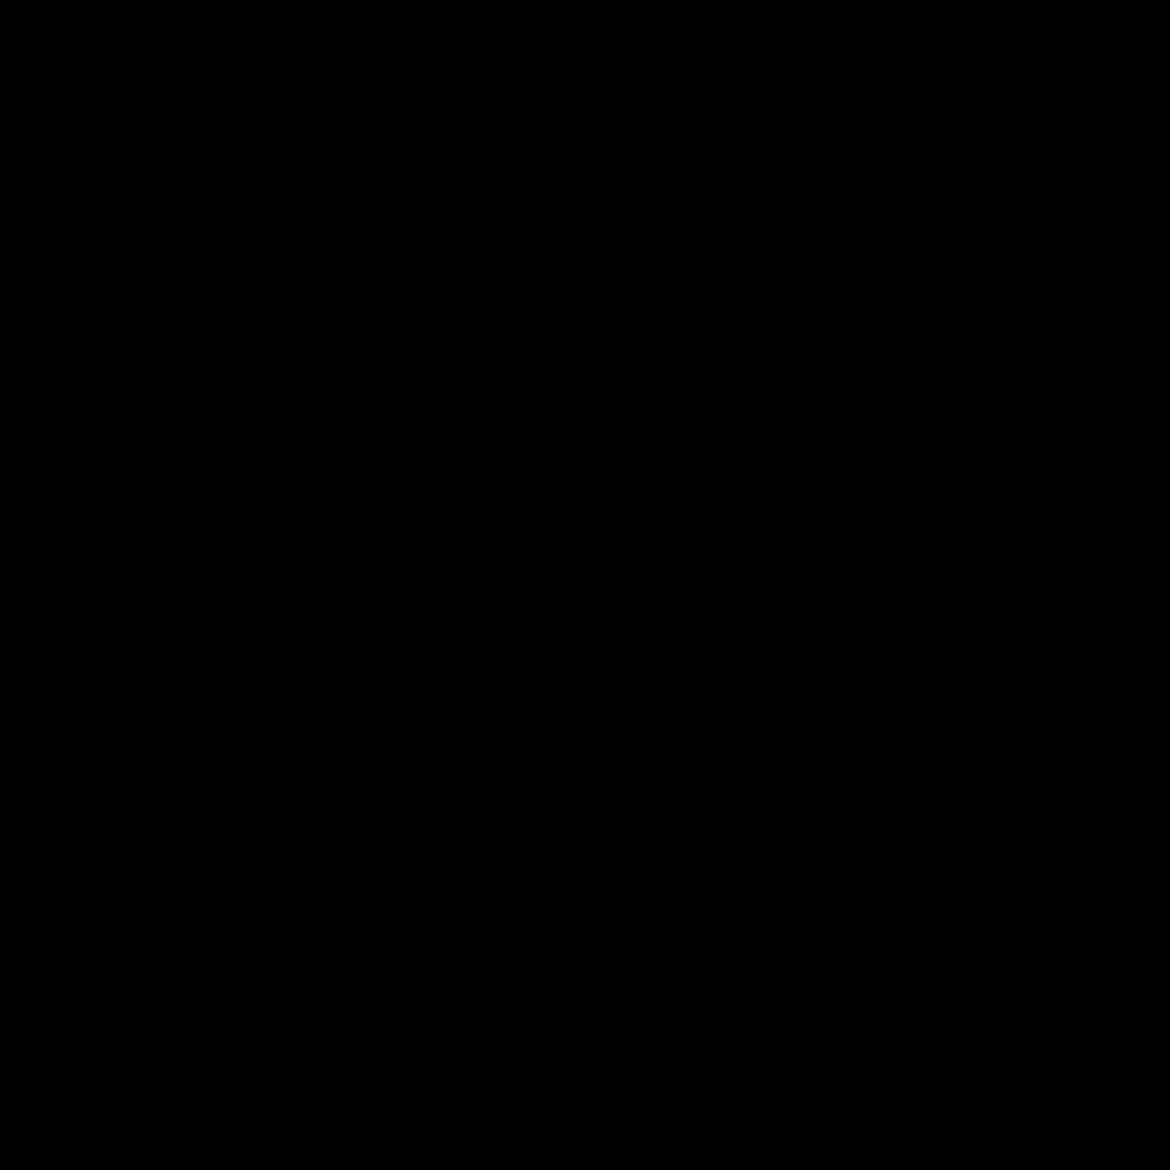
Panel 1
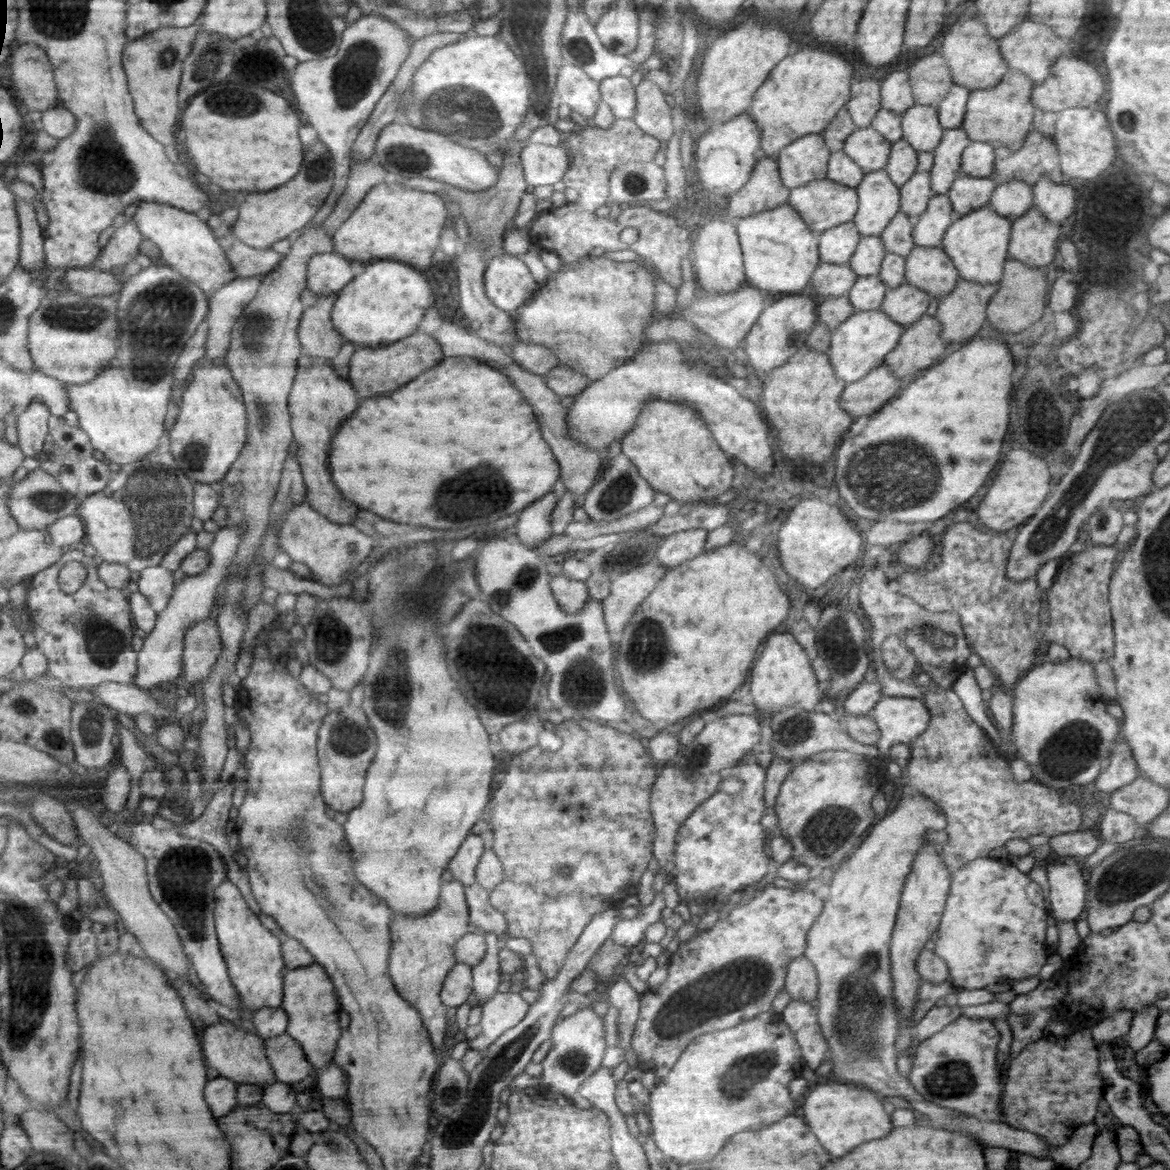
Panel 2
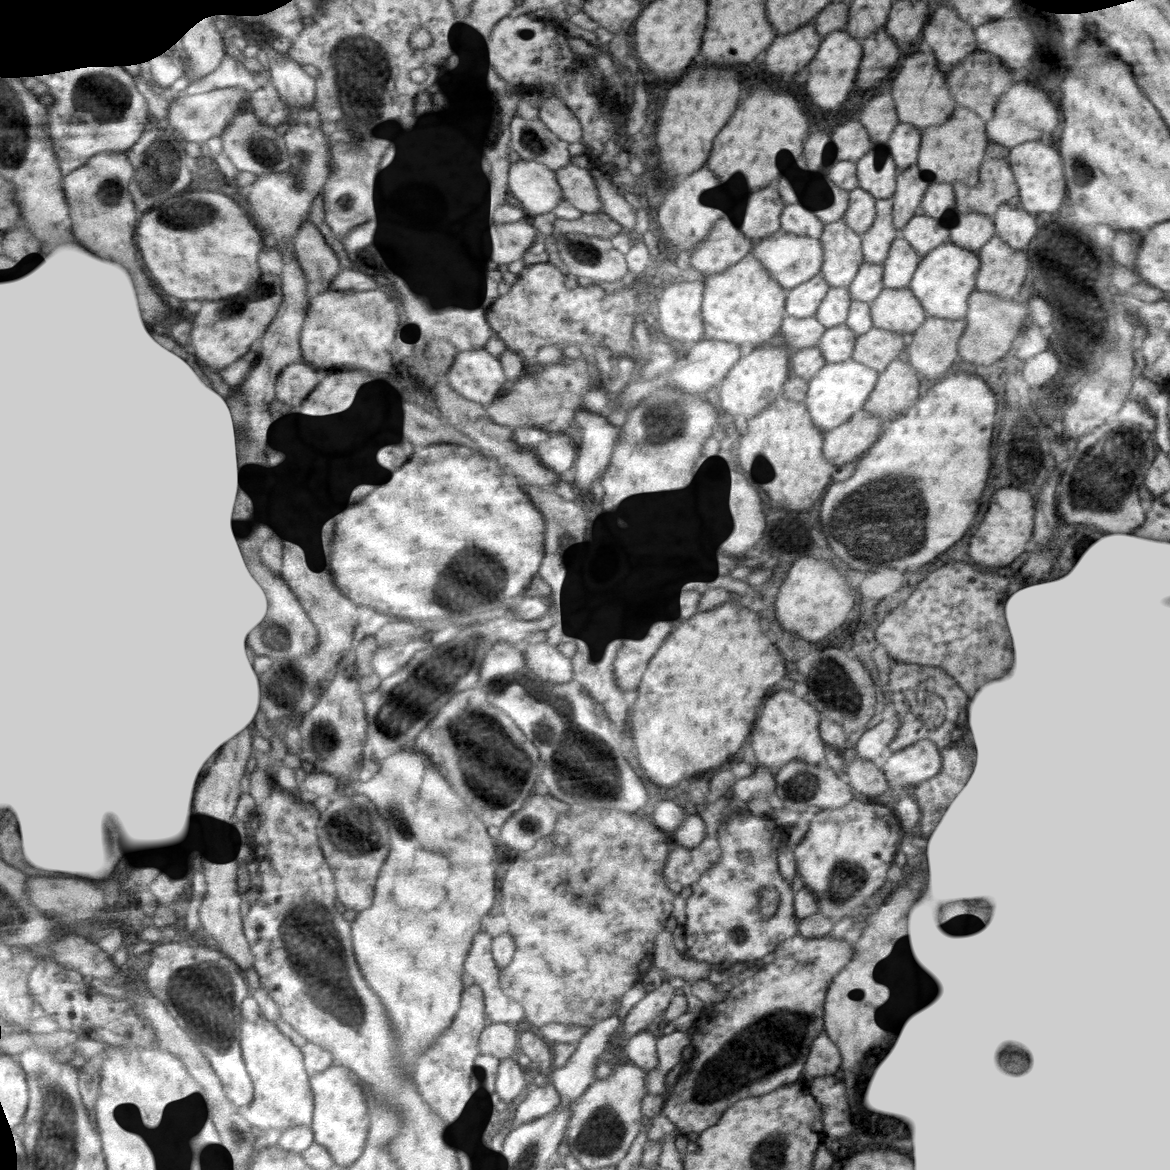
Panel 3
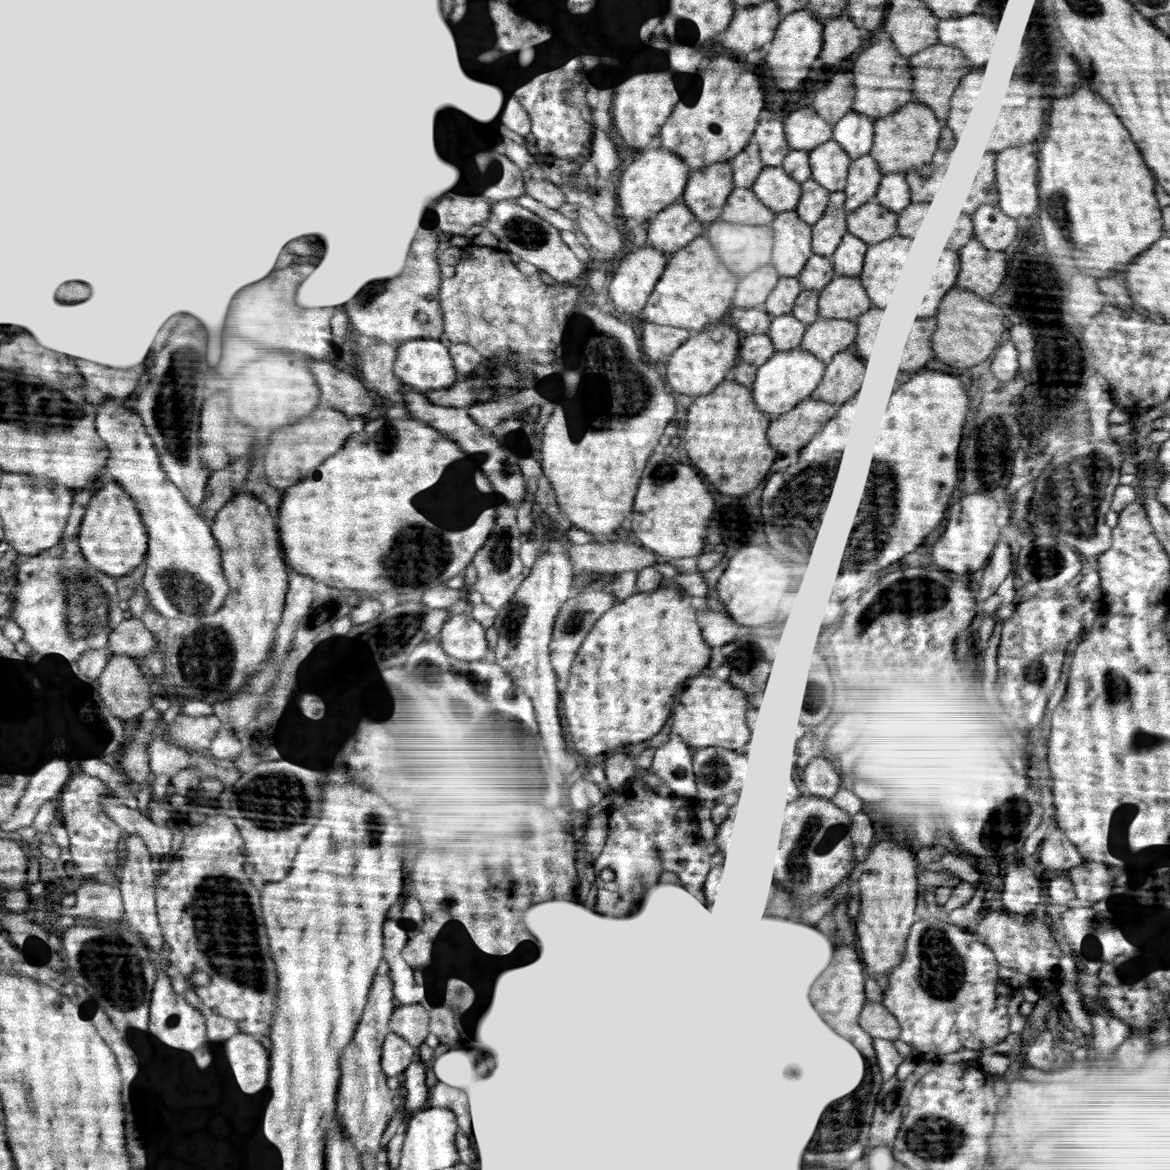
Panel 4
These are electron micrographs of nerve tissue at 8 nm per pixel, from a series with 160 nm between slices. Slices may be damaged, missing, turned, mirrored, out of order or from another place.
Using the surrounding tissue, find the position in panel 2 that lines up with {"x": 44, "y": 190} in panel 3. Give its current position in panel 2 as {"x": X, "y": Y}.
{"x": 94, "y": 64}

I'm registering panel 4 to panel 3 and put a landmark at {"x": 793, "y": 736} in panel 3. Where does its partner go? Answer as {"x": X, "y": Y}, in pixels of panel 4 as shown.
{"x": 710, "y": 729}

